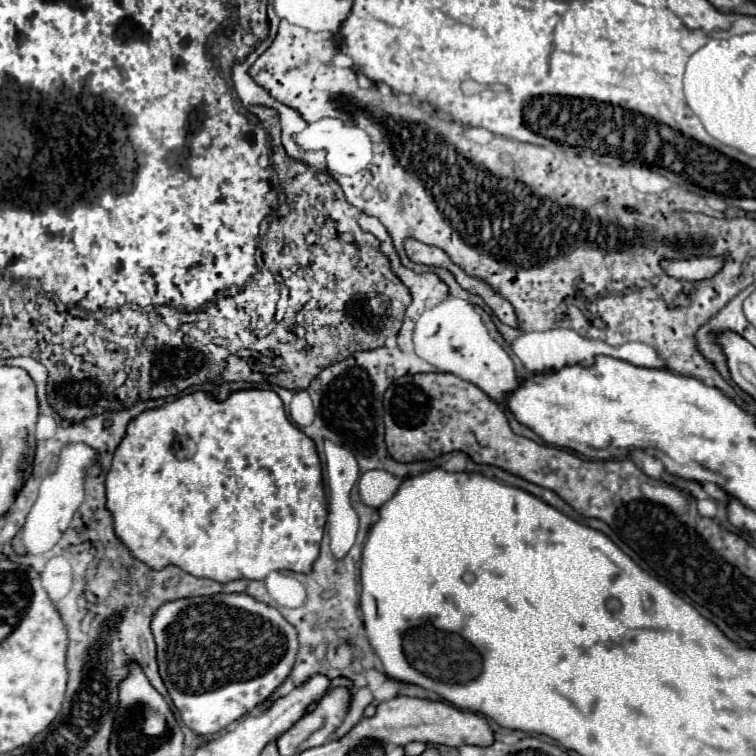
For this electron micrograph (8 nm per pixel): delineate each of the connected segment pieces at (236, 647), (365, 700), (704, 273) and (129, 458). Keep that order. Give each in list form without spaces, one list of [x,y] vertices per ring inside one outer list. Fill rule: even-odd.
[[[249,594],[195,596],[161,604],[153,614],[151,632],[157,644],[159,674],[181,720],[195,734],[205,738],[217,734],[265,702],[285,676],[289,676],[297,658],[297,630],[279,614],[279,610]]]
[[[359,688],[351,702],[351,714],[345,718],[345,722],[339,726],[339,730],[351,730],[361,720],[365,706],[369,706],[371,702],[373,702],[373,694],[369,692],[369,688]]]
[[[689,256],[683,260],[661,260],[667,276],[683,282],[701,282],[713,278],[725,264],[725,256]]]
[[[257,388],[237,390],[231,392],[223,402],[215,400],[215,396],[209,392],[193,392],[173,402],[165,402],[159,408],[141,412],[129,422],[127,432],[113,454],[113,466],[107,474],[105,484],[107,484],[107,508],[113,516],[115,536],[129,548],[135,560],[141,560],[153,570],[177,566],[193,576],[209,578],[217,582],[231,582],[239,578],[265,580],[267,574],[273,570],[293,570],[293,572],[309,574],[313,570],[313,562],[319,556],[319,546],[327,522],[327,502],[323,490],[321,462],[315,450],[315,442],[305,432],[301,432],[295,424],[289,422],[283,402],[273,390],[257,390]]]

